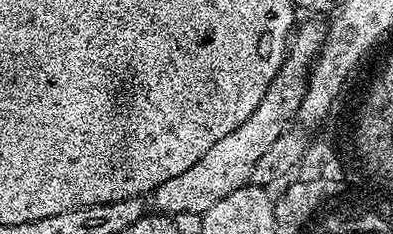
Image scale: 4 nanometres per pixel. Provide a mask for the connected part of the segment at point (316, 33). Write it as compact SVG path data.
M314 17L307 19L310 19L307 23L299 22L291 34L286 59L278 70L278 76L266 90L260 105L256 105L252 117L248 117L244 125L228 133L228 137L220 137L220 141L216 141L216 145L212 145L212 149L208 149L208 153L204 153L204 157L200 157L200 161L192 165L192 169L172 177L172 181L164 181L164 185L155 189L152 192L155 212L171 217L180 213L196 213L201 216L208 209L212 209L216 201L228 197L228 193L236 193L236 189L250 183L252 169L256 169L260 157L264 157L264 153L268 153L268 149L272 149L274 142L287 130L286 122L297 116L300 101L304 101L310 70L314 68L322 46L326 44L327 24L317 23L314 20L317 18Z

